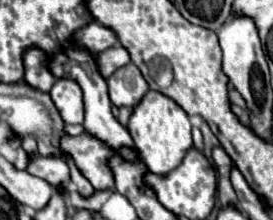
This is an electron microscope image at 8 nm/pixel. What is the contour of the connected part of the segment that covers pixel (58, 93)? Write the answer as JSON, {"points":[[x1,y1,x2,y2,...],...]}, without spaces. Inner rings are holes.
{"points":[[59,78,51,88,51,98,65,124,83,124,83,94,75,80]]}

